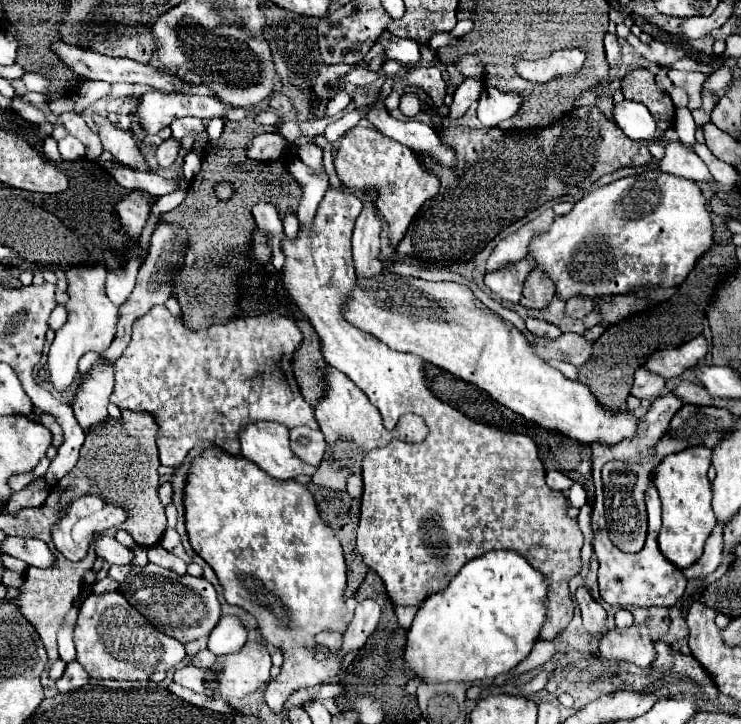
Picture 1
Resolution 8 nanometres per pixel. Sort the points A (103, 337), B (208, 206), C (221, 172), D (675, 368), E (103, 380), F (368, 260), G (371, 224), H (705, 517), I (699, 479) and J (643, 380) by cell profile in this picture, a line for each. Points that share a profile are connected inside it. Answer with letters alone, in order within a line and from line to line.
A
B C
D
E
F G
H I
J

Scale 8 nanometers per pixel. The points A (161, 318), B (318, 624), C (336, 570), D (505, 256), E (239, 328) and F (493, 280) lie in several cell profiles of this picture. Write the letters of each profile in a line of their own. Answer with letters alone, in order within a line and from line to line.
A E
B C
D
F

